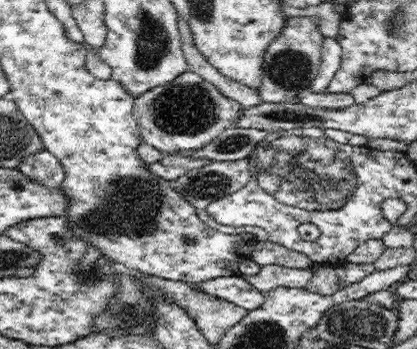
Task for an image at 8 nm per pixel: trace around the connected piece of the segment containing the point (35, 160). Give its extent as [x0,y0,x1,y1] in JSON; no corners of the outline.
[17,151,65,187]

